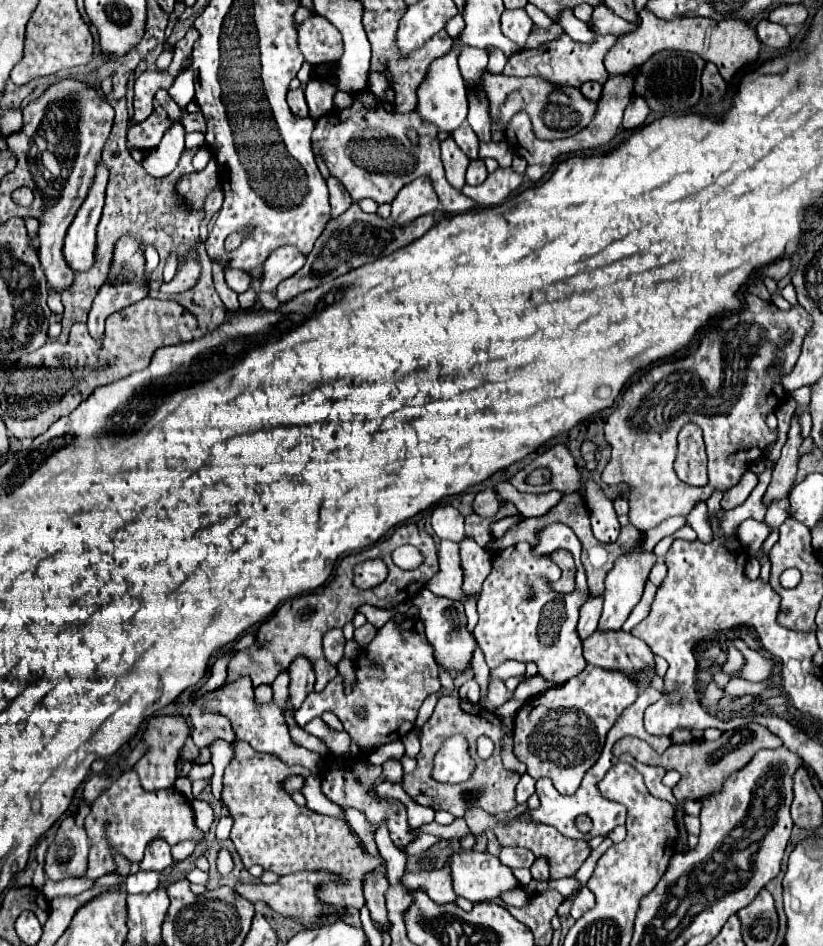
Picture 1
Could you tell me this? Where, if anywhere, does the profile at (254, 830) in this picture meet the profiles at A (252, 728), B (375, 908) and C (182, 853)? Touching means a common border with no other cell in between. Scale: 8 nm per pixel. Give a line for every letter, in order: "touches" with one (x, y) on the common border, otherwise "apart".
A: touches (275, 755)
B: touches (361, 885)
C: apart

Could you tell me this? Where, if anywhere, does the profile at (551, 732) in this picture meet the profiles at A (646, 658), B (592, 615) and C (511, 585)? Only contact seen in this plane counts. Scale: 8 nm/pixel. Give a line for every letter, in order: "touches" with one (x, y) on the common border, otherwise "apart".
A: touches (617, 670)
B: apart
C: touches (577, 674)

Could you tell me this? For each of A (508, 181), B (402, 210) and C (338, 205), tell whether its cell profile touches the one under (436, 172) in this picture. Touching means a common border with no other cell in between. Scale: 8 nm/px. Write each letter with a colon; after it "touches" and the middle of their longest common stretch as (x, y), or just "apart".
A: touches (470, 198)
B: touches (415, 180)
C: touches (343, 187)

